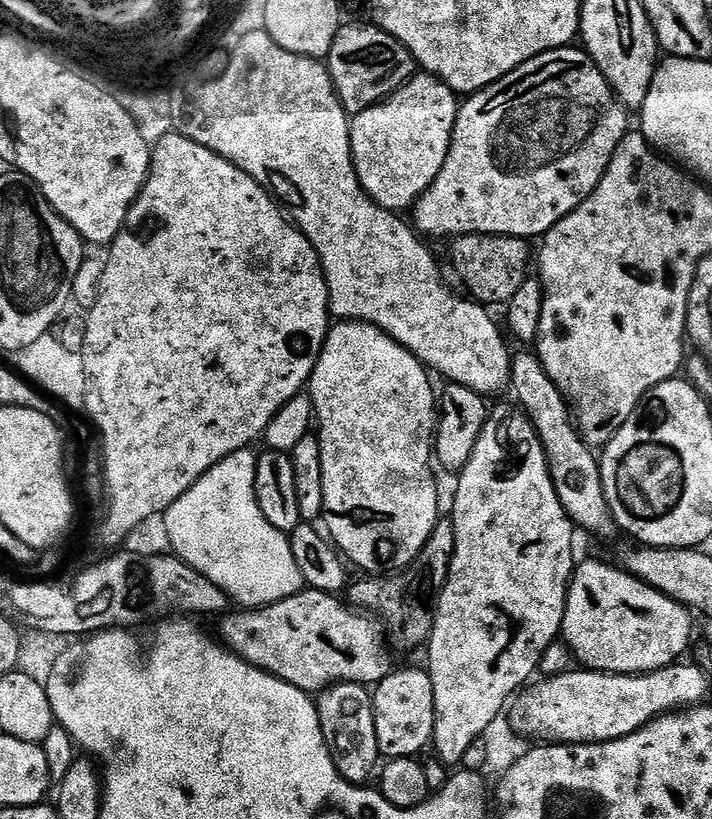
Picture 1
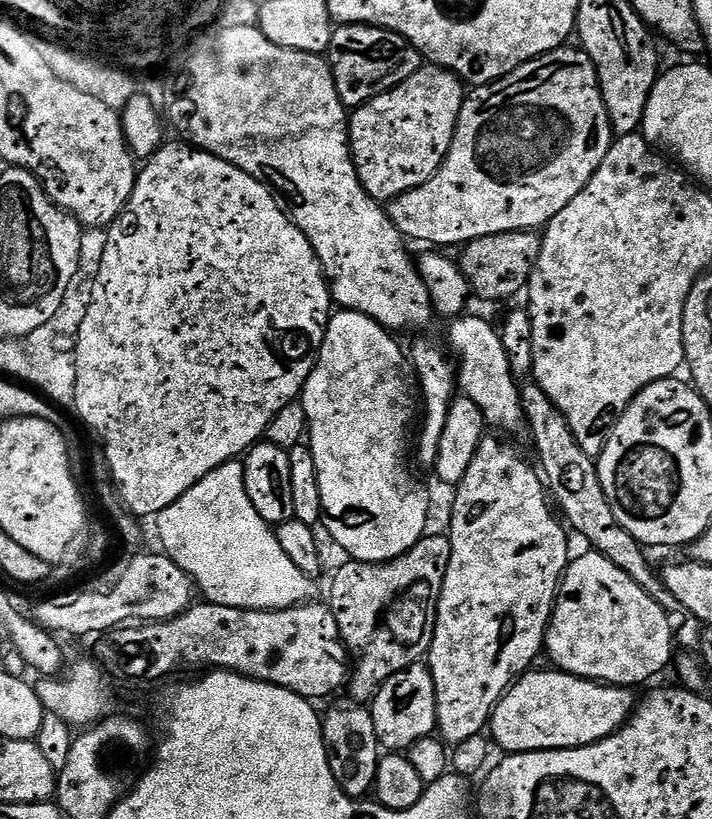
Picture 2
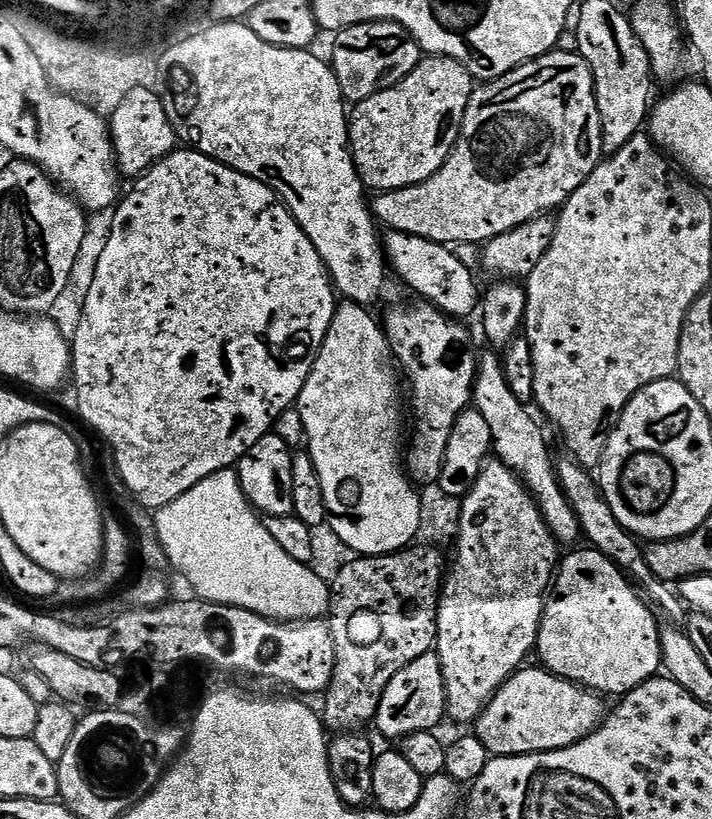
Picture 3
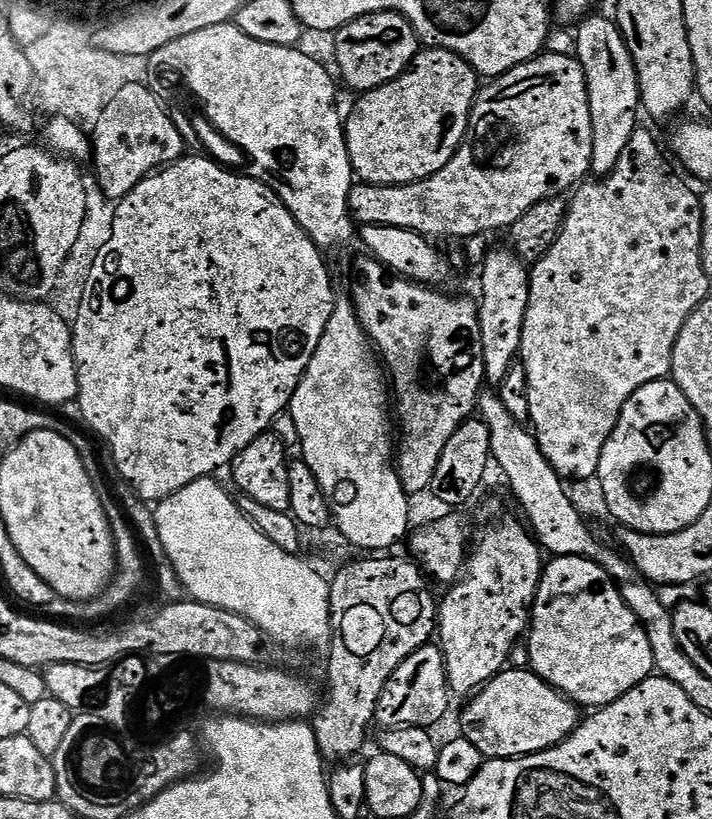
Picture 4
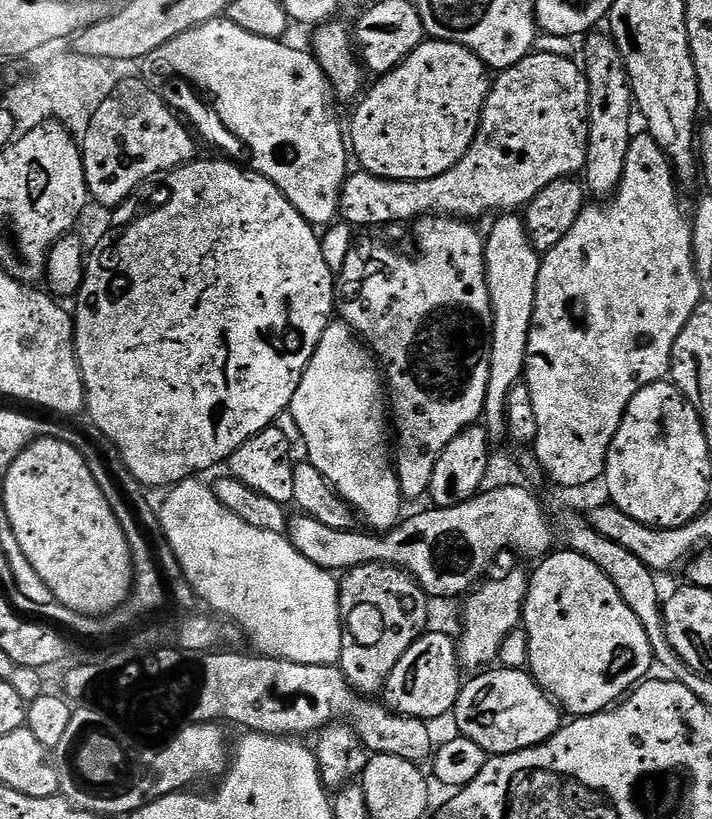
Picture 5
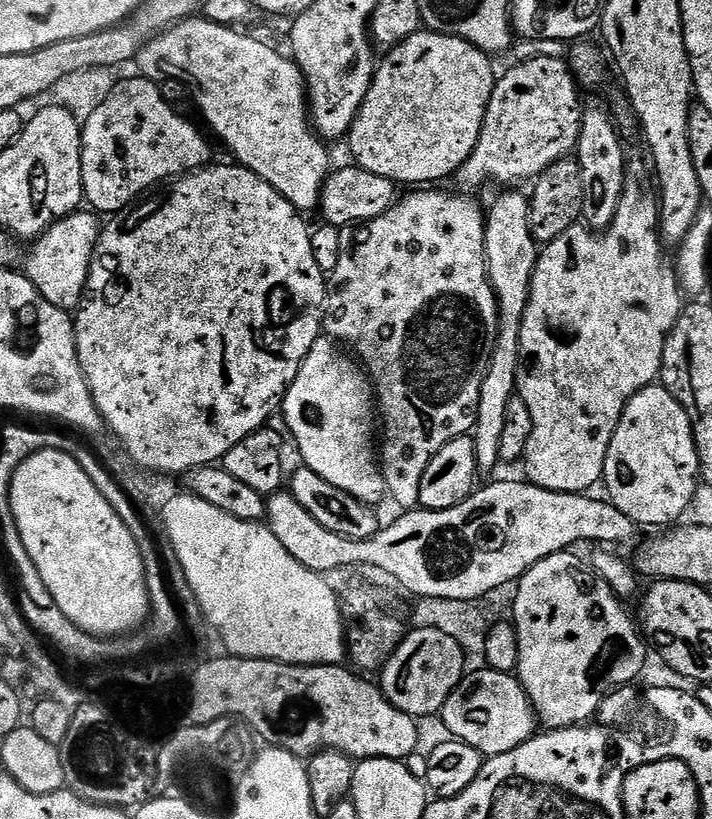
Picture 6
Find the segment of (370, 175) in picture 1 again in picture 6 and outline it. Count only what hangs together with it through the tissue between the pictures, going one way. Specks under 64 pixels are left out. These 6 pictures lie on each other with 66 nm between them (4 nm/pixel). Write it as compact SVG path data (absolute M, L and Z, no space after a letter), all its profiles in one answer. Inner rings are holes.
M421 30L415 32L410 38L406 38L402 43L397 44L395 48L387 53L388 56L384 61L375 65L372 74L372 85L366 94L366 98L362 102L360 112L356 116L356 121L352 124L352 131L346 137L346 144L352 147L352 156L359 167L370 170L370 174L378 174L382 178L395 182L397 185L412 184L408 186L432 186L435 180L444 180L451 177L455 172L463 166L466 158L470 158L470 154L474 150L474 146L480 137L480 131L484 125L486 118L486 110L488 103L492 97L492 92L496 89L496 81L498 72L492 69L493 57L475 48L470 42L466 42L462 38L454 38L453 36L443 36L441 32L430 32Z

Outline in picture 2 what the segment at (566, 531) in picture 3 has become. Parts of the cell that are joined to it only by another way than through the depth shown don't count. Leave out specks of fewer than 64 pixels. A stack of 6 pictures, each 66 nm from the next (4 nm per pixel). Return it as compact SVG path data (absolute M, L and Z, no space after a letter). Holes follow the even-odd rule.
M464 314L453 319L448 328L447 343L458 361L459 391L468 396L470 402L478 406L478 410L482 410L484 423L489 429L501 428L504 432L516 432L526 424L524 407L520 401L521 385L510 370L499 331L495 327L492 329L482 317L470 315Z

